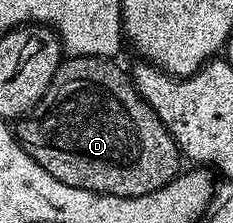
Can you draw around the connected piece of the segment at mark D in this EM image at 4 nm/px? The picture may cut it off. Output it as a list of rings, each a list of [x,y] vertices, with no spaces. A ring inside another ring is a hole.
[[[70,56],[58,65],[42,99],[28,113],[17,119],[19,144],[56,180],[72,188],[84,188],[112,196],[144,196],[164,188],[180,173],[180,151],[174,137],[152,112],[134,86],[131,75],[117,66],[117,61],[96,56]]]

